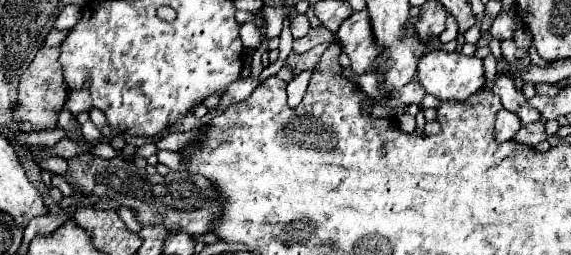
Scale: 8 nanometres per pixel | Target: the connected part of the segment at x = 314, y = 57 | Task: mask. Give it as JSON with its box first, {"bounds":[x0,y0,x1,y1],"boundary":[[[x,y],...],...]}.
{"bounds":[285,45,327,77],"boundary":[[[319,45],[319,47],[313,47],[311,51],[307,51],[307,53],[301,53],[301,55],[291,51],[287,61],[285,61],[285,67],[293,71],[293,77],[297,77],[303,71],[311,71],[317,65],[317,61],[319,61],[319,57],[325,49],[327,49],[327,45]]]}

